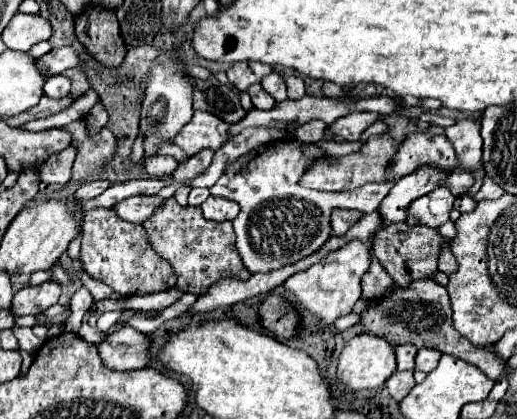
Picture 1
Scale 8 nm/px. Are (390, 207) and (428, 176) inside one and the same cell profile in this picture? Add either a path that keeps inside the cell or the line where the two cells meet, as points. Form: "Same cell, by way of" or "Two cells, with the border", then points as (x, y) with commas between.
Same cell, by way of (409, 192)

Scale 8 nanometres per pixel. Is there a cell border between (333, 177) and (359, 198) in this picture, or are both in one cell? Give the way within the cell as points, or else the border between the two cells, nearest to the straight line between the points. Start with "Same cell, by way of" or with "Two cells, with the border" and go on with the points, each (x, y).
Two cells, with the border (318, 191), (342, 192), (353, 190)

